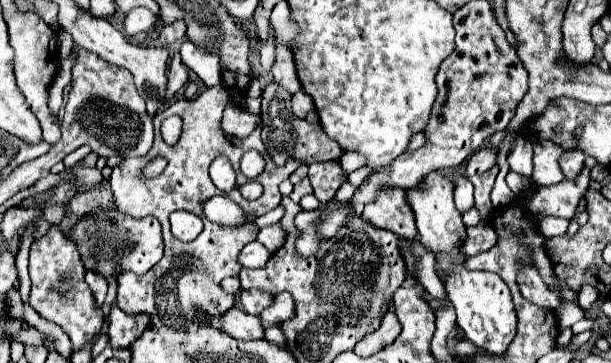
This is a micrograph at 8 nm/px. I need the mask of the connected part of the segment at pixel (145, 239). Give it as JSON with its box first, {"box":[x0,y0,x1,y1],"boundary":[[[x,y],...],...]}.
{"box":[69,208,163,276],"boundary":[[[111,208],[107,212],[97,212],[93,216],[85,216],[83,220],[79,220],[79,224],[69,234],[69,238],[77,242],[85,268],[95,270],[103,276],[109,276],[109,274],[117,276],[123,270],[133,270],[137,274],[145,274],[163,256],[161,226],[157,224],[157,220],[153,220],[153,216],[133,220],[131,216],[121,216],[121,212],[117,212],[115,208]]]}

